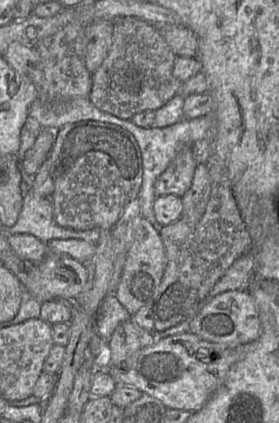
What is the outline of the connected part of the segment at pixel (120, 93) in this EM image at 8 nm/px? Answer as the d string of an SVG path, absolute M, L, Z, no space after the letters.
M124 19L114 24L111 46L102 64L92 73L91 102L100 110L121 119L131 119L143 111L156 111L176 96L183 82L173 75L176 55L157 29L142 20Z

